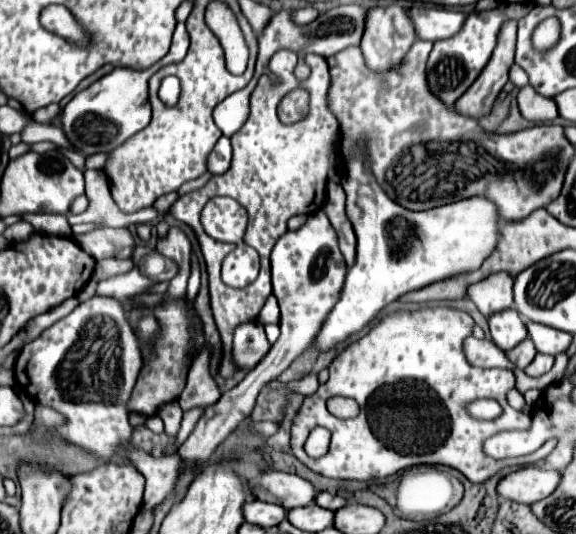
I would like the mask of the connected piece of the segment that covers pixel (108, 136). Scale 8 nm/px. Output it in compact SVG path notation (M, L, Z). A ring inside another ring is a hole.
M179 22L173 34L173 42L165 58L161 58L157 64L153 64L147 70L131 70L131 68L115 68L111 74L99 78L89 88L75 94L67 106L61 110L61 128L67 136L67 140L83 154L91 156L97 152L111 152L117 146L121 146L127 138L143 130L151 120L151 106L147 100L147 80L163 66L181 62L189 48L189 34L185 30L185 24Z

